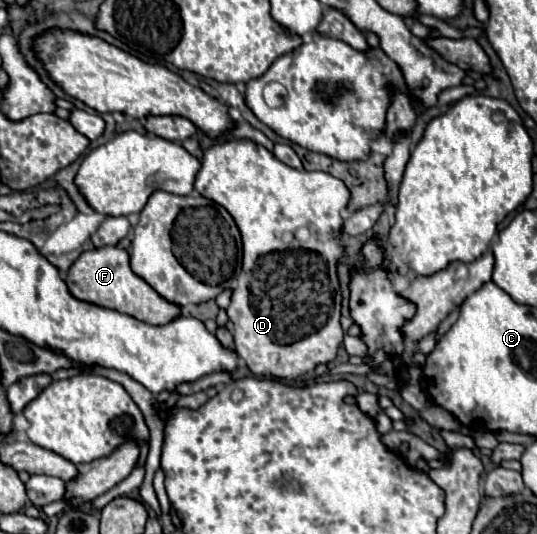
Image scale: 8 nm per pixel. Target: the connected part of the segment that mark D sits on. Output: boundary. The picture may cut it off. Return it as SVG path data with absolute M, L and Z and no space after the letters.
M230 139L230 141L224 141L224 143L214 143L212 147L208 147L200 159L202 167L196 175L196 181L194 181L194 189L222 205L236 221L240 233L242 233L242 239L244 239L244 249L242 249L242 271L240 275L234 279L232 287L234 287L234 295L232 295L232 301L230 301L230 307L226 309L228 311L228 317L232 319L234 323L234 343L236 343L236 353L246 361L248 369L256 375L256 377L266 377L266 379L280 379L280 381L292 381L312 369L316 369L316 365L320 363L330 363L334 357L336 357L336 351L342 343L342 327L340 327L340 285L338 285L338 277L336 277L336 261L340 259L342 255L342 247L336 239L340 227L342 227L342 217L340 217L340 211L346 207L348 203L348 197L350 193L346 191L346 185L324 173L324 171L298 171L298 169L292 169L288 165L284 165L282 161L278 161L266 147L262 145L256 145L254 141L248 141L248 139Z

